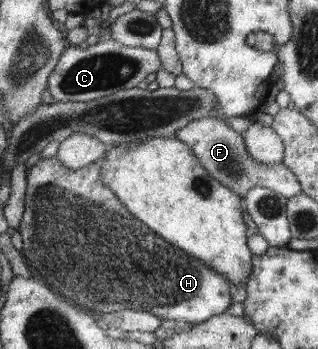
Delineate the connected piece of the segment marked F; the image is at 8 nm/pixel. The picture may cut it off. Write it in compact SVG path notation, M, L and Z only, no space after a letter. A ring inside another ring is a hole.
M222 116L221 118L206 117L189 122L184 128L177 130L174 136L188 147L188 150L198 159L199 165L211 175L211 178L218 179L220 183L234 190L241 197L256 186L275 191L287 199L302 192L298 179L291 170L288 170L288 167L284 166L282 161L265 165L253 159L248 154L243 136L222 121Z

